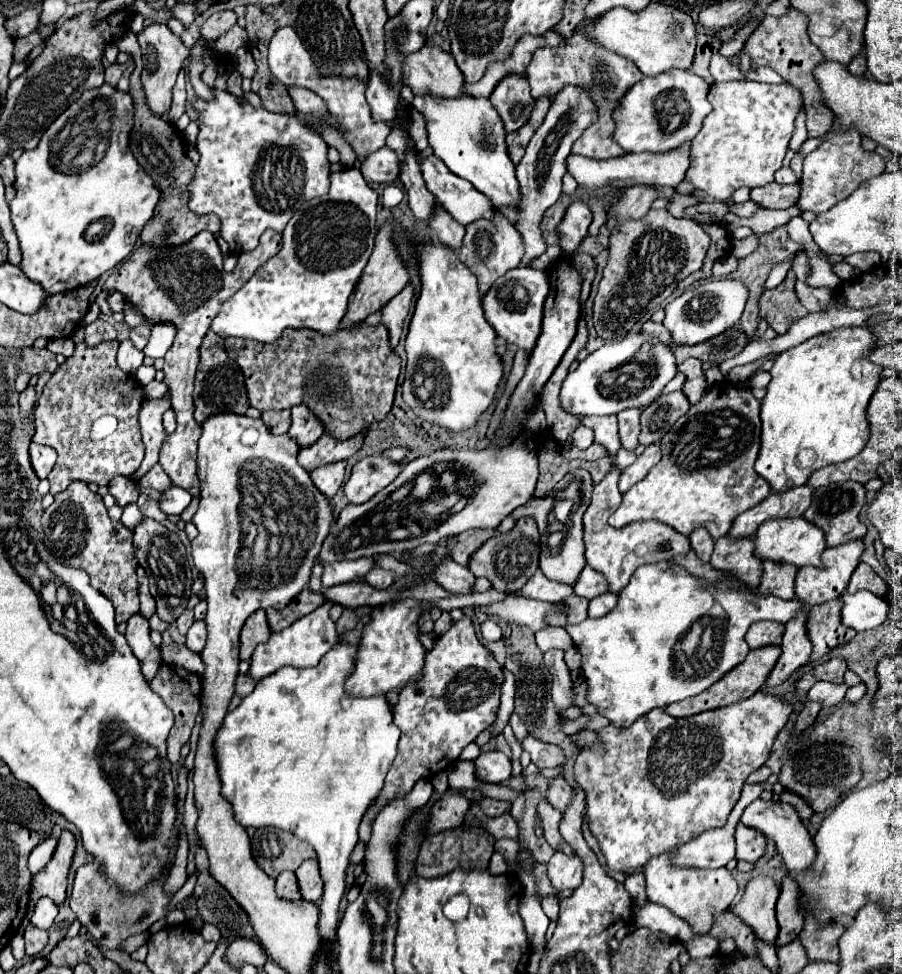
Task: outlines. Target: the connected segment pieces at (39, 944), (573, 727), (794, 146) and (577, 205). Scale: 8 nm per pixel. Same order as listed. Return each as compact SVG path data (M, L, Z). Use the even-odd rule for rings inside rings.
M29 924L23 932L25 936L25 954L27 956L39 956L41 950L47 946L47 932L41 932L39 928L33 928L33 924Z
M581 715L577 719L573 721L566 721L561 719L560 724L562 727L562 731L568 735L572 736L575 734L577 731L579 731L581 728L584 727L589 722L590 718L588 715Z
M805 110L801 112L801 116L797 118L797 130L793 132L793 140L791 140L791 150L793 152L797 152L801 146L803 146L803 142L807 140L807 134L805 134Z
M571 202L565 210L563 220L557 226L559 240L561 240L561 250L565 254L573 254L583 238L587 236L591 224L591 212L583 202Z

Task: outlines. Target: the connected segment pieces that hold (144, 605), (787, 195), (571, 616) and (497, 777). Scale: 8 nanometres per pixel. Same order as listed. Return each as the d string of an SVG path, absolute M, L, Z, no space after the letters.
M141 566L137 568L137 578L139 578L139 598L141 598L141 616L149 620L149 618L151 618L151 616L155 614L155 600L153 600L151 592L149 592L149 584L147 584L147 580L145 580L145 572L143 572L143 568L141 568Z
M777 182L765 184L761 188L751 190L751 200L759 204L761 208L771 208L771 210L781 210L781 208L791 208L799 200L799 184L789 184L781 186Z
M571 594L563 600L563 604L567 606L567 622L569 624L577 624L583 622L587 618L587 600L581 600L579 596Z
M497 750L483 752L475 760L475 774L483 782L499 784L499 782L503 782L503 780L507 780L511 776L511 760L505 754L497 752Z

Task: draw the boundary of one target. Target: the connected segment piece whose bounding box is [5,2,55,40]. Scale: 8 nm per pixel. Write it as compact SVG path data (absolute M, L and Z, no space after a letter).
M41 2L33 8L27 8L25 12L11 16L5 20L5 30L11 38L23 38L33 32L39 32L41 38L49 38L55 32L55 24L41 24Z

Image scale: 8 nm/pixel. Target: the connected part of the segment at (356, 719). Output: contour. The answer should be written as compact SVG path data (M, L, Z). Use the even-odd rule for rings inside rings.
M339 640L315 668L297 670L287 666L263 678L255 690L225 716L215 740L217 766L223 784L221 794L233 806L237 822L245 828L273 826L287 830L315 848L325 884L319 908L319 932L327 944L335 940L337 910L345 890L345 872L349 868L349 856L357 844L361 818L383 788L399 740L399 728L393 724L393 712L385 696L355 698L345 692L345 680L355 668L357 648L357 644Z

